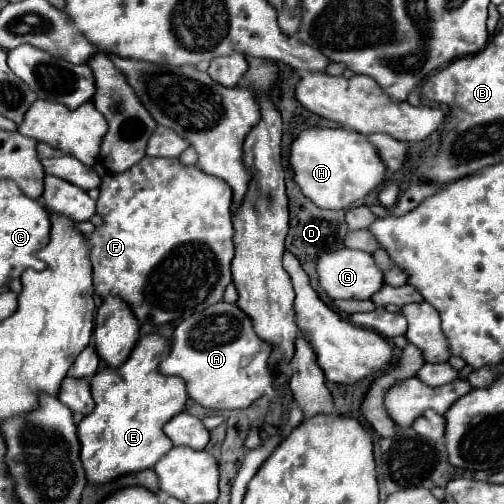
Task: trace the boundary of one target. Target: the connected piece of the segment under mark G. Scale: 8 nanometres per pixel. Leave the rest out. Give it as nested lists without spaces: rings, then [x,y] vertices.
[[[338,248],[338,252],[326,252],[326,256],[320,256],[318,280],[332,300],[338,300],[338,298],[368,300],[372,298],[374,292],[378,292],[384,286],[384,274],[376,266],[374,256],[362,250],[352,250],[352,248]]]

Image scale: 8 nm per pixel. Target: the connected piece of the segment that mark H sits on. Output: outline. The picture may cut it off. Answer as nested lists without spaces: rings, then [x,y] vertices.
[[[310,128],[292,142],[290,164],[302,194],[318,208],[346,210],[386,184],[386,164],[364,134],[344,128]]]

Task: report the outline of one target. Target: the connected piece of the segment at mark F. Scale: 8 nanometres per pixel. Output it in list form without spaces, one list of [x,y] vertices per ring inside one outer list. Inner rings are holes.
[[[146,156],[138,164],[134,164],[134,168],[130,168],[130,170],[126,170],[122,174],[106,174],[102,178],[100,198],[96,202],[96,212],[104,218],[104,224],[98,226],[88,236],[88,242],[92,244],[90,260],[92,260],[92,266],[94,266],[94,288],[96,288],[96,294],[102,296],[102,298],[108,296],[108,294],[122,296],[122,300],[126,300],[130,304],[130,308],[134,310],[136,318],[142,324],[172,322],[172,320],[178,320],[178,318],[192,316],[194,312],[202,312],[202,308],[208,308],[210,304],[216,304],[218,300],[222,300],[224,288],[232,282],[230,262],[232,262],[232,256],[234,256],[234,246],[232,246],[234,228],[232,228],[232,220],[230,220],[230,206],[232,206],[232,190],[230,190],[230,186],[226,186],[226,182],[222,178],[216,178],[216,176],[210,176],[206,172],[200,172],[198,166],[186,166],[178,158],[150,158],[150,156]]]

